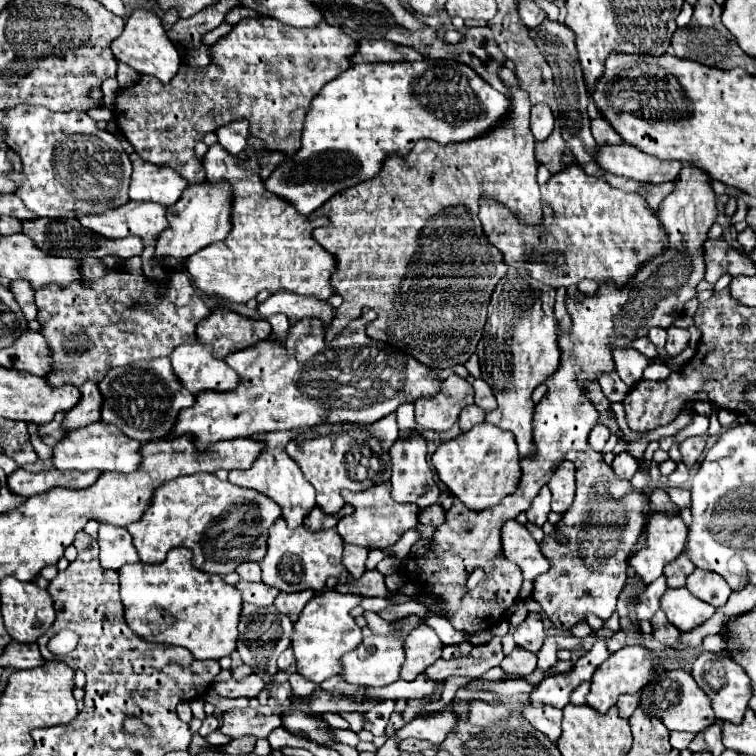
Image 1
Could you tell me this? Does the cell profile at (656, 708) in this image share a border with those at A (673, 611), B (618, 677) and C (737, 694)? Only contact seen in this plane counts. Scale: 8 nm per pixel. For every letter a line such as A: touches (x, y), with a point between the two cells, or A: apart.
A: apart
B: touches (647, 685)
C: touches (706, 695)

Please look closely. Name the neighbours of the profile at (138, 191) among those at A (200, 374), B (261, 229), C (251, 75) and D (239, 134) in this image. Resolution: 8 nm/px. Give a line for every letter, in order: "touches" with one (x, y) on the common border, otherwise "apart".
A: apart
B: apart
C: touches (162, 166)
D: apart

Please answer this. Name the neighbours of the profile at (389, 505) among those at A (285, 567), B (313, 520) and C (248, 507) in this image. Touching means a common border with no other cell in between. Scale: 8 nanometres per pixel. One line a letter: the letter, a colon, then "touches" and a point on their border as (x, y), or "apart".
A: touches (340, 535)
B: touches (345, 515)
C: apart

